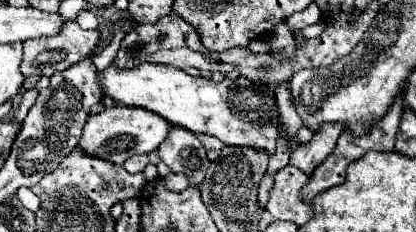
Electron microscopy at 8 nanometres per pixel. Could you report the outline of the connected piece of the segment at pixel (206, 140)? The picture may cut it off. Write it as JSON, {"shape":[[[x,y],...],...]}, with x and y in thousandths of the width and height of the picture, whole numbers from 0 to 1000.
{"shape":[[[474,578],[474,586],[478,586],[478,603],[483,603],[483,621],[498,638],[502,690],[522,690],[522,681],[531,672],[536,621],[531,621],[522,595],[512,595],[512,586],[493,586],[493,578]]]}

